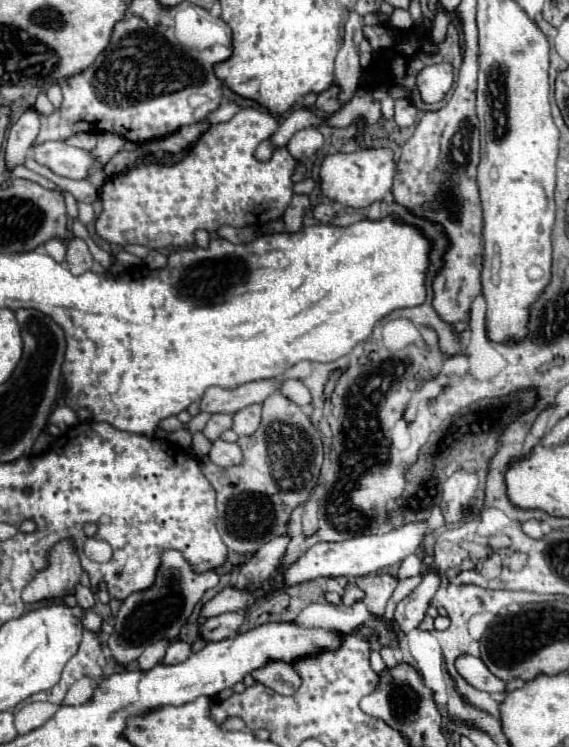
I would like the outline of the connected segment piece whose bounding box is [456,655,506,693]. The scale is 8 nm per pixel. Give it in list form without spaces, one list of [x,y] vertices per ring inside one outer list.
[[[462,655],[456,661],[456,669],[458,673],[476,689],[480,691],[488,691],[488,693],[506,693],[506,681],[494,677],[488,667],[472,655]]]

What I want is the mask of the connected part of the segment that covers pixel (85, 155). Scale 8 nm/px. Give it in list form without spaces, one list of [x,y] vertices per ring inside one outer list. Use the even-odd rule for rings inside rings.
[[[46,141],[34,145],[32,157],[36,159],[36,163],[68,179],[86,179],[88,167],[96,163],[88,151],[70,147],[62,141]]]

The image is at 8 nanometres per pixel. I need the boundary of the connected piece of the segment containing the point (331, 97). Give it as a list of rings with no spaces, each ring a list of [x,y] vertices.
[[[332,87],[328,91],[322,91],[318,95],[318,99],[316,99],[316,109],[324,111],[328,115],[336,113],[340,109],[340,105],[338,105],[338,87]]]

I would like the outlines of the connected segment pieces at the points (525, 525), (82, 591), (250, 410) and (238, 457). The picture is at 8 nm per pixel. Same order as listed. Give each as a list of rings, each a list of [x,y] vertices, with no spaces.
[[[530,519],[530,521],[522,521],[520,523],[520,527],[522,527],[522,531],[526,533],[526,535],[530,535],[530,537],[534,537],[534,539],[540,539],[544,533],[542,533],[542,529],[540,529],[540,521],[536,521],[536,519]]]
[[[78,585],[78,587],[76,587],[76,599],[78,599],[78,605],[80,605],[82,609],[94,607],[94,593],[92,593],[88,587]]]
[[[250,405],[234,415],[232,429],[238,435],[252,435],[258,427],[260,427],[260,407],[258,405]]]
[[[216,439],[212,449],[210,449],[210,461],[220,465],[220,467],[232,467],[242,463],[242,451],[238,443],[226,443],[222,439]]]

